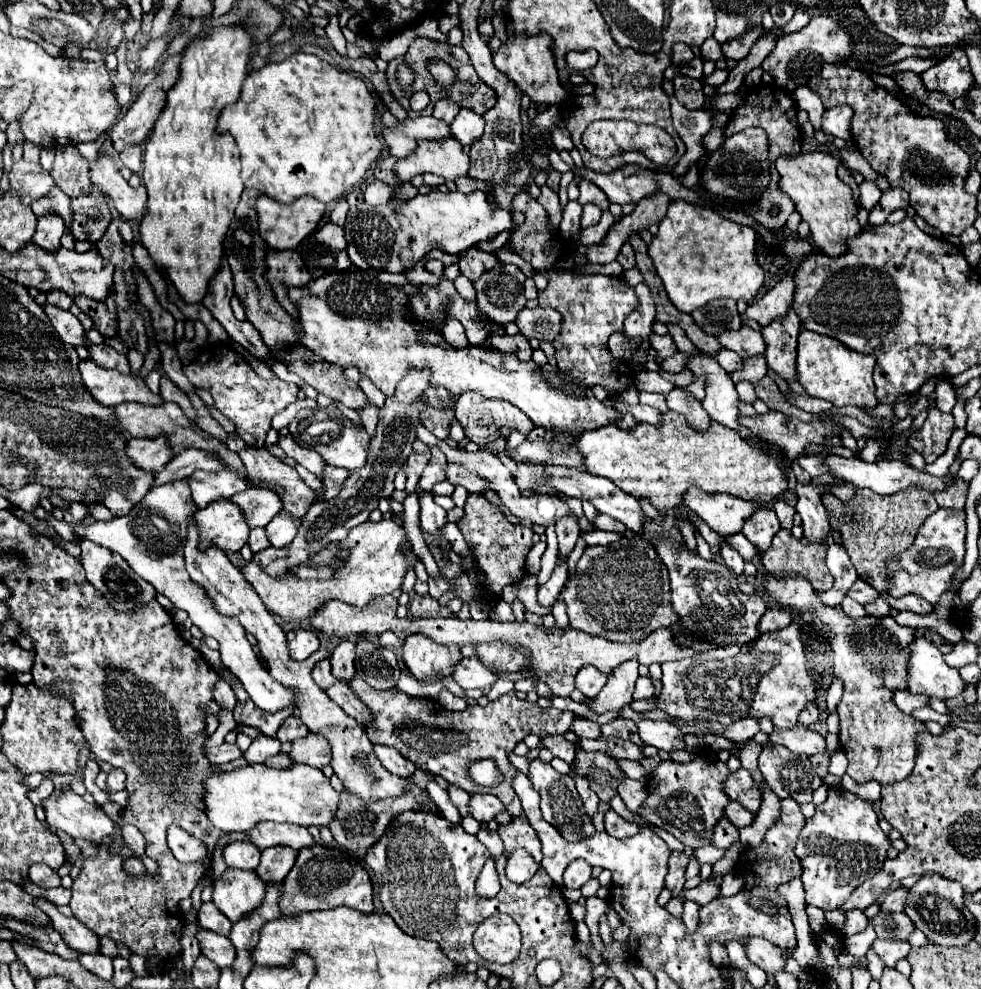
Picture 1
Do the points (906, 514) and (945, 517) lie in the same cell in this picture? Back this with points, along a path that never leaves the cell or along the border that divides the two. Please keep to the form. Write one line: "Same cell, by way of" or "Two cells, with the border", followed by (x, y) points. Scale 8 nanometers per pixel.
Two cells, with the border (901, 554), (908, 551), (908, 548), (912, 546), (915, 540), (920, 526), (924, 524), (928, 516), (936, 513), (939, 507)

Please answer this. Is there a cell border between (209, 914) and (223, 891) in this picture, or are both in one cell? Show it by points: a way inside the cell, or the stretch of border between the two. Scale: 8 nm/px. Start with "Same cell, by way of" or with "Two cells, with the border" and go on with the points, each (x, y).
Two cells, with the border (212, 901), (216, 908), (233, 925)

